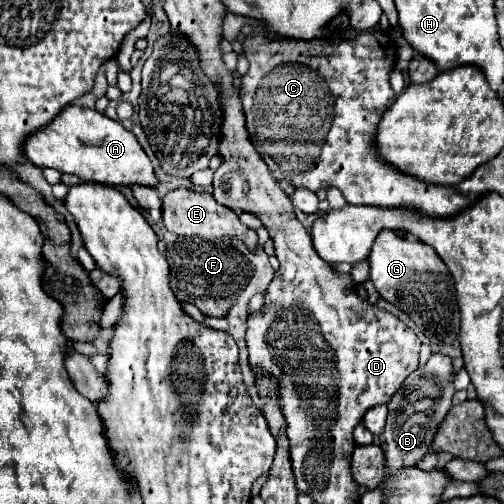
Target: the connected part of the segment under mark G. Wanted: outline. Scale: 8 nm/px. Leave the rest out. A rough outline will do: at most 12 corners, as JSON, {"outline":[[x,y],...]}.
{"outline":[[383,230],[369,280],[433,344],[461,326],[457,292],[429,244]]}

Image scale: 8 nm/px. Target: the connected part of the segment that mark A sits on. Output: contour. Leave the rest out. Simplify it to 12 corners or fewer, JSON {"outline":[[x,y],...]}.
{"outline":[[65,108],[27,160],[111,186],[159,182],[135,134]]}

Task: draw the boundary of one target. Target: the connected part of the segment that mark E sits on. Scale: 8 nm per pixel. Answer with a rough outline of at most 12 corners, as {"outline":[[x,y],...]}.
{"outline":[[175,188],[163,198],[163,224],[177,236],[241,240],[255,230],[211,192]]}

